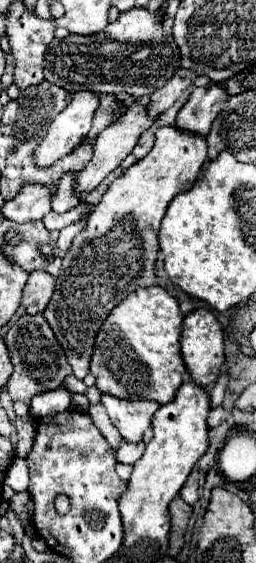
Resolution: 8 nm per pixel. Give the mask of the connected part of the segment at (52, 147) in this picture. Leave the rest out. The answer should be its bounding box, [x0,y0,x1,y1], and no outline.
[34,93,100,167]

